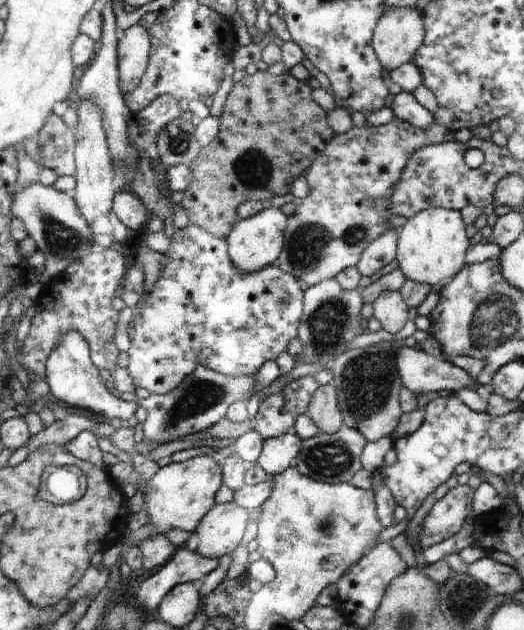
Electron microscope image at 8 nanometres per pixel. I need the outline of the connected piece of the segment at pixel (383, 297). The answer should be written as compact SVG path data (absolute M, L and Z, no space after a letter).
M381 293L375 301L373 301L373 317L379 321L379 325L383 327L383 331L395 335L405 319L407 319L407 313L405 313L405 299L401 297L401 293Z

